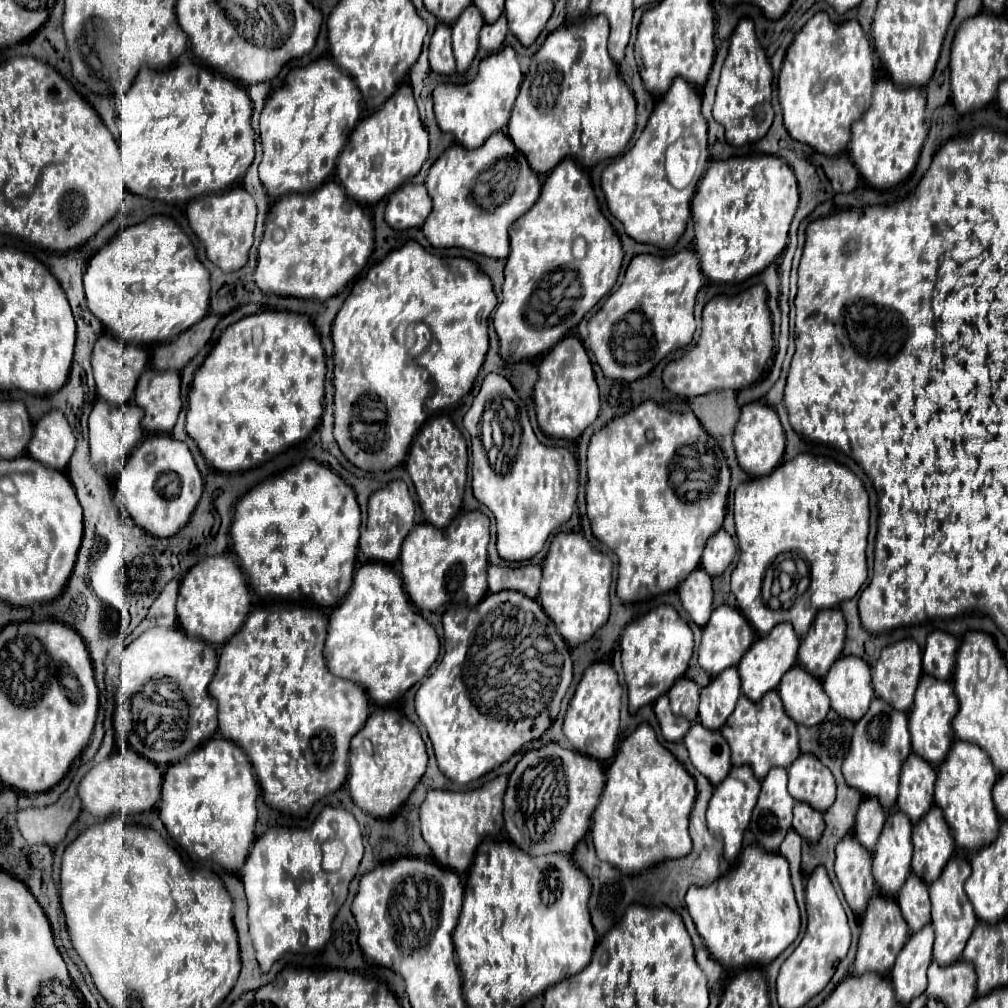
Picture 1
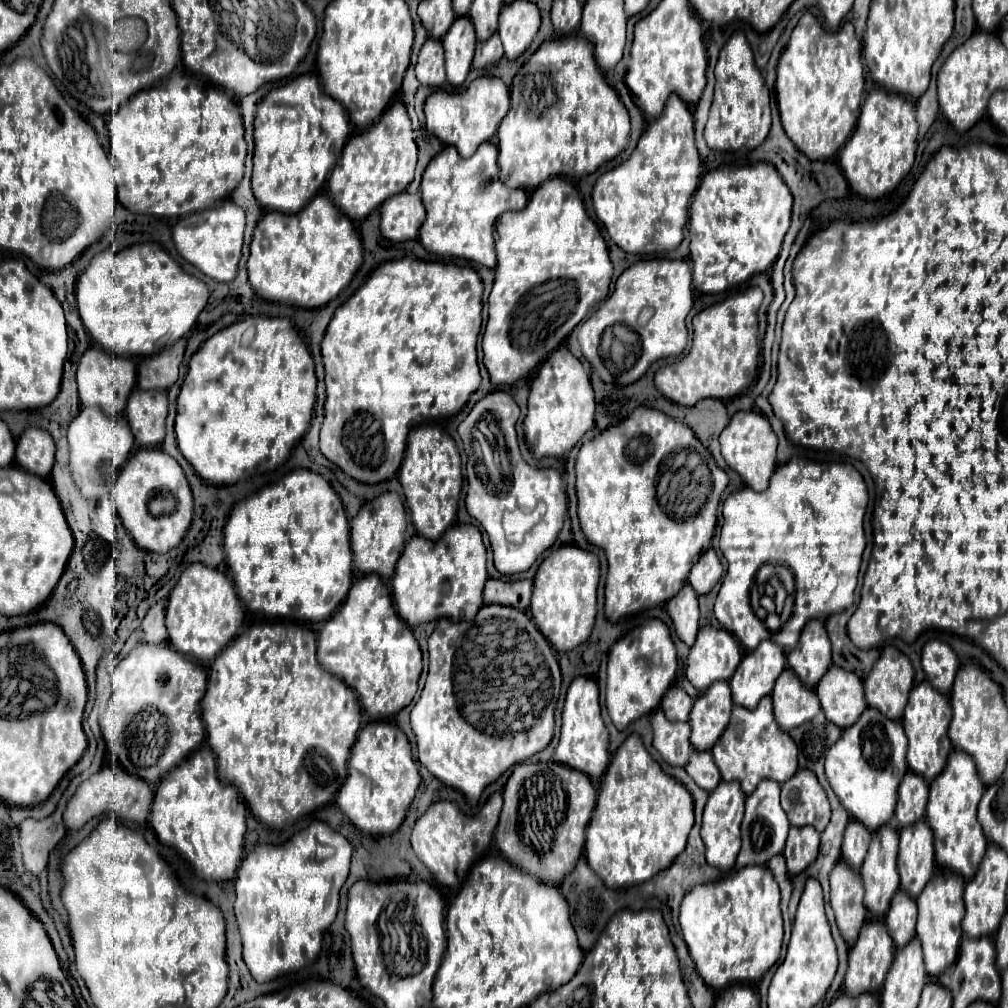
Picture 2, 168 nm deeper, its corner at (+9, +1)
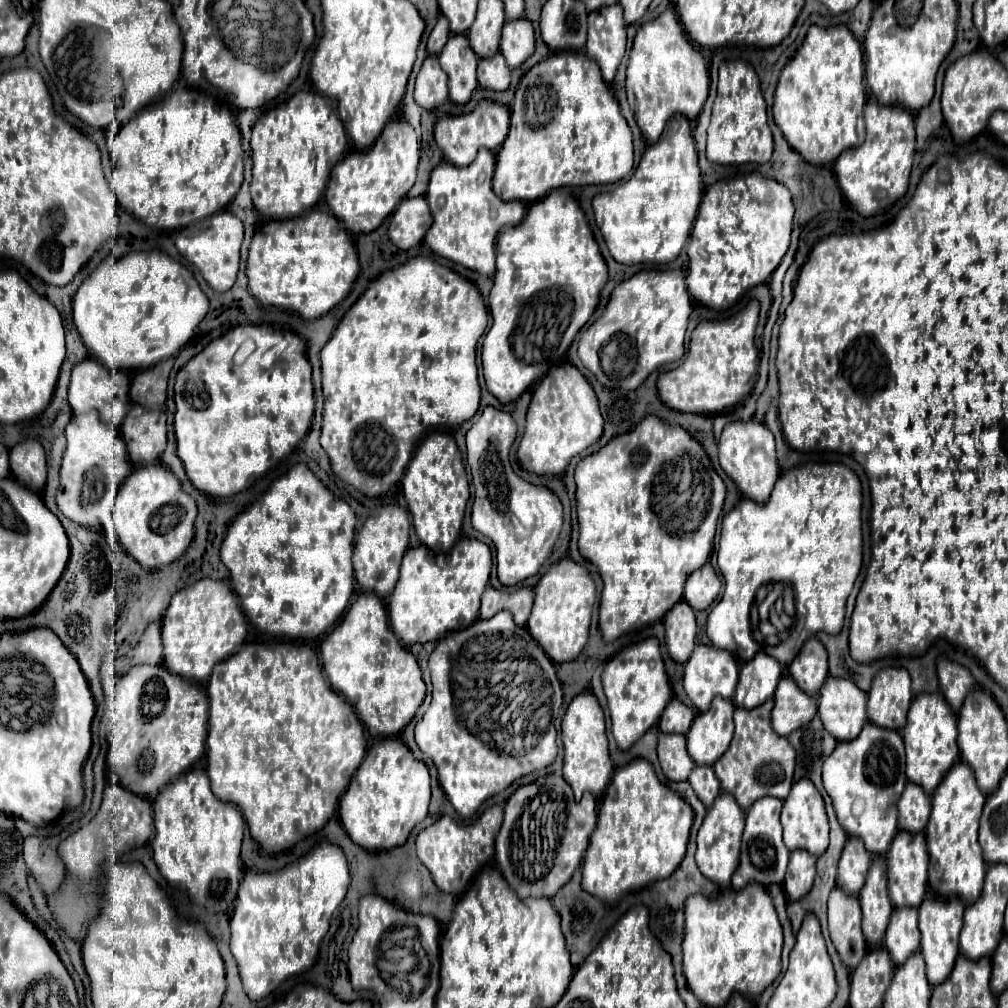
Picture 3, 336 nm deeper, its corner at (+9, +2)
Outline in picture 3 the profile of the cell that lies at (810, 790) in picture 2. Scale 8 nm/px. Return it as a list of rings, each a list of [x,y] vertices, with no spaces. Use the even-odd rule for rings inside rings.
[[[801,778],[799,782],[793,784],[787,800],[783,802],[783,812],[781,812],[781,824],[783,824],[783,840],[789,846],[791,852],[795,850],[805,850],[813,856],[821,856],[827,846],[829,846],[829,820],[825,814],[825,804],[817,788],[809,784],[809,780]]]

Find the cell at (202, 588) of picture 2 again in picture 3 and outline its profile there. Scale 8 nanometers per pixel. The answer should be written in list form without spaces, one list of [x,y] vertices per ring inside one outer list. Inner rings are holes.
[[[203,578],[193,588],[183,588],[173,596],[163,616],[161,636],[165,668],[189,682],[201,684],[209,678],[217,662],[233,656],[241,648],[247,636],[247,620],[241,614],[237,594],[227,582]]]

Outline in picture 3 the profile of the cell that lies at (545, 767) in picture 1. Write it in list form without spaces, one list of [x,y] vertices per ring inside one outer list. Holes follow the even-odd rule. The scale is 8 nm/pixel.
[[[555,774],[517,788],[507,800],[503,826],[495,840],[495,862],[519,900],[553,898],[557,890],[569,882],[575,868],[581,864],[595,830],[595,808],[593,794],[585,792],[583,800],[577,802],[569,784]]]

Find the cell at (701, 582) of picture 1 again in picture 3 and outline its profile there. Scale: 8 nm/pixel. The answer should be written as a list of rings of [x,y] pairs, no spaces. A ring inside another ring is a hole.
[[[677,602],[673,610],[665,616],[665,646],[671,660],[685,664],[695,648],[695,612],[685,602]]]

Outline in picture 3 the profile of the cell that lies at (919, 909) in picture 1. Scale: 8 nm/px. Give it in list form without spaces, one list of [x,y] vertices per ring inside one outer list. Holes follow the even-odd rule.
[[[897,908],[893,910],[887,934],[885,934],[885,950],[889,952],[895,966],[901,966],[911,954],[919,952],[921,934],[917,926],[919,912],[917,908]]]

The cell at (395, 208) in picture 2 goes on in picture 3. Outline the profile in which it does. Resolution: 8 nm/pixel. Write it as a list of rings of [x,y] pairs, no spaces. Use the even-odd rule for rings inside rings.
[[[423,196],[405,198],[391,216],[389,238],[399,250],[409,250],[425,238],[431,224],[433,216],[427,200]]]

